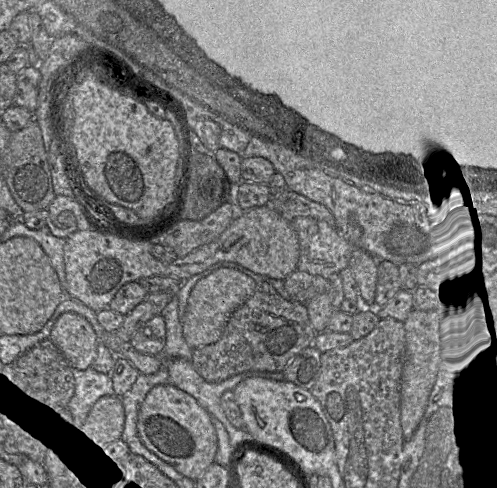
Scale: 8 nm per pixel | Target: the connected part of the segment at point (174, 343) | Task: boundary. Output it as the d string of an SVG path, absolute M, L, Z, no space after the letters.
M176 295L162 310L161 314L166 326L166 344L164 354L167 359L182 358L191 360L193 350L189 347L183 336L182 323L179 318L179 305Z

